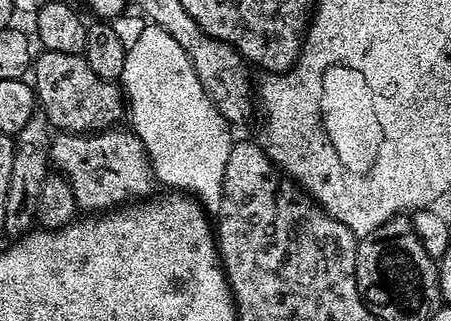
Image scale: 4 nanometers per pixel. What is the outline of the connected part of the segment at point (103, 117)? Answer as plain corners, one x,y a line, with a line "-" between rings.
45,50
39,51
39,56
37,53
36,59
32,64
32,83
34,85
34,91
36,93
37,103
40,105
41,115
47,116
50,120
51,125
59,133
64,132
105,132
117,125
119,123
118,119
123,119
124,116
124,92
121,87
113,80
105,80
100,78
100,74
96,74
96,70
92,70
92,66
88,66
85,55
73,56
72,54
56,54
55,52
47,52

